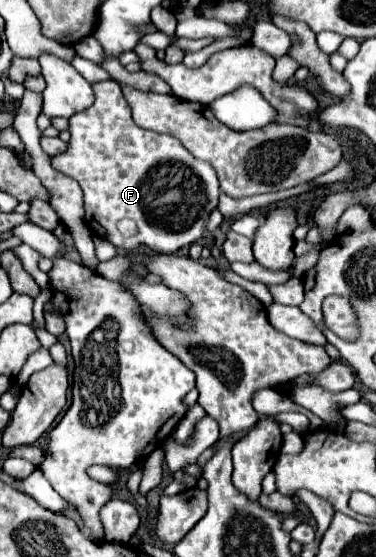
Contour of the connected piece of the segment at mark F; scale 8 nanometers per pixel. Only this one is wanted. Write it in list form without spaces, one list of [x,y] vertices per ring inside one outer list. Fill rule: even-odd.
[[[115,80],[97,82],[97,84],[93,84],[93,90],[95,90],[95,102],[93,102],[93,106],[89,106],[85,112],[79,112],[79,114],[75,114],[75,116],[69,118],[71,140],[69,140],[67,150],[61,152],[61,154],[57,154],[57,156],[51,156],[51,166],[53,166],[57,172],[61,172],[61,174],[65,174],[65,176],[69,176],[69,178],[73,178],[73,180],[79,182],[79,186],[81,186],[81,190],[83,190],[85,222],[87,222],[89,230],[91,230],[95,236],[101,236],[101,238],[109,240],[115,248],[127,250],[127,252],[135,252],[135,250],[139,250],[141,246],[147,246],[149,252],[153,252],[153,254],[173,254],[173,252],[177,252],[177,250],[183,248],[183,246],[191,246],[193,242],[197,242],[197,240],[203,236],[203,230],[205,230],[205,222],[207,222],[207,218],[209,218],[209,212],[211,212],[213,208],[217,208],[219,182],[217,182],[215,170],[213,170],[207,162],[197,160],[195,156],[191,156],[191,154],[183,148],[183,144],[181,144],[177,138],[167,136],[167,134],[157,134],[157,132],[153,132],[153,130],[143,130],[143,128],[139,128],[139,126],[133,122],[131,108],[129,108],[129,104],[127,104],[127,100],[125,100],[125,96],[123,96],[123,90],[121,90],[121,84],[119,84],[119,82],[115,82]],[[199,210],[203,210],[203,230],[199,230]]]

